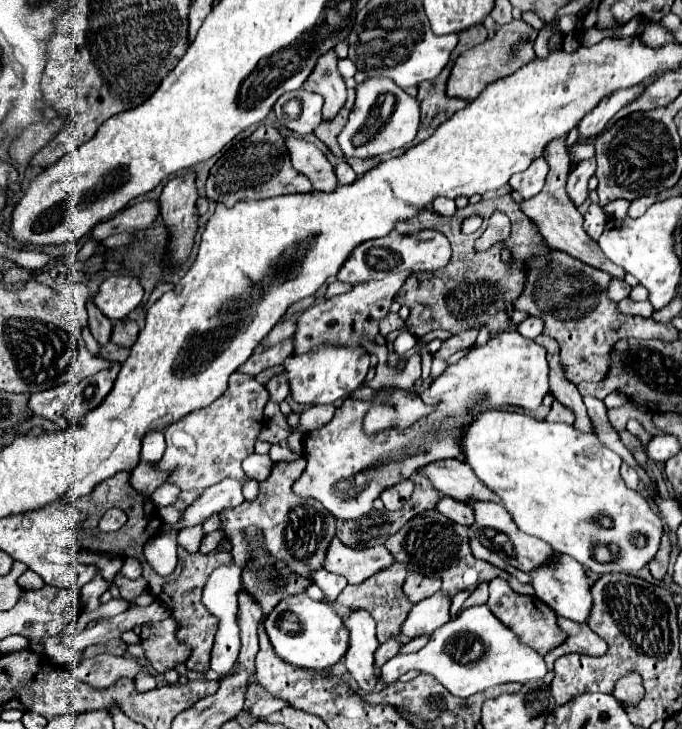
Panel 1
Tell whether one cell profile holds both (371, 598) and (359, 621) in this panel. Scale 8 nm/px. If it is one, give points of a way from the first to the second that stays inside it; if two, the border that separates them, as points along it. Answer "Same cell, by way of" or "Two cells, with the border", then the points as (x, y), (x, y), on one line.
Two cells, with the border (352, 612), (356, 610), (365, 610), (366, 612), (369, 612), (371, 614), (371, 617), (373, 617), (373, 619), (376, 621), (376, 634), (380, 644)

